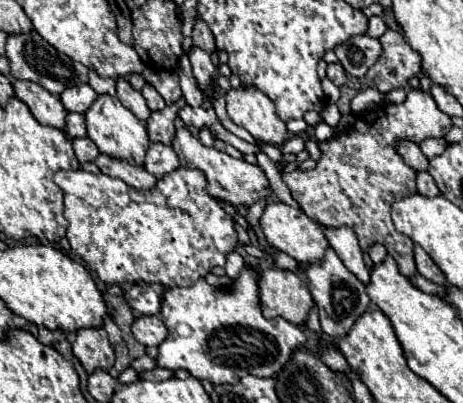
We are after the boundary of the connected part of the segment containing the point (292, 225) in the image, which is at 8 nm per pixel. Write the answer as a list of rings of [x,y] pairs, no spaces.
[[[273,201],[265,207],[263,215],[261,215],[261,221],[259,221],[263,233],[265,233],[265,239],[271,247],[275,247],[277,251],[283,251],[287,255],[291,255],[297,263],[301,265],[315,265],[315,263],[321,263],[323,257],[325,257],[325,251],[329,247],[329,241],[323,233],[323,227],[309,219],[301,209],[297,207],[291,207],[291,205],[285,205],[281,201]]]

